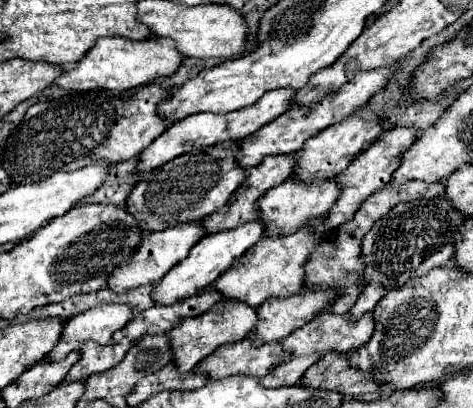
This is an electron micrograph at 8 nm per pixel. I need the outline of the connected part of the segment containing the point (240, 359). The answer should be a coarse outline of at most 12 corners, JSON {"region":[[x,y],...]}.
{"region":[[249,338],[217,348],[197,364],[211,380],[263,378],[287,360],[279,342]]}

